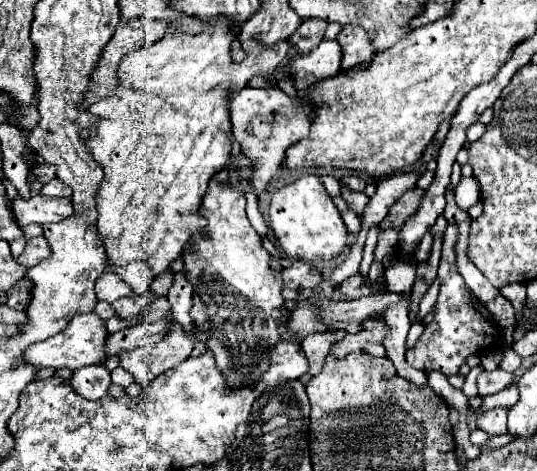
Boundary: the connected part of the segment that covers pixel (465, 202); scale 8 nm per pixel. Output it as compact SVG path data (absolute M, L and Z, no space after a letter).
M462 177L456 187L456 203L462 211L468 211L474 203L480 201L480 185L474 177Z

